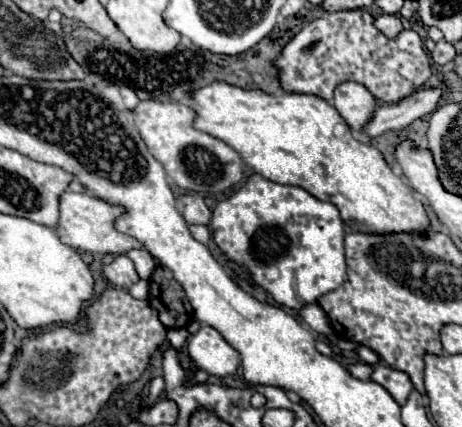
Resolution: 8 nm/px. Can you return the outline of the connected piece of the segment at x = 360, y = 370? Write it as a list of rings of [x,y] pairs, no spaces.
[[[363,362],[349,364],[347,370],[349,370],[349,374],[351,374],[353,378],[359,378],[359,380],[367,380],[369,374],[371,374],[371,366],[369,366],[369,364],[363,364]]]

